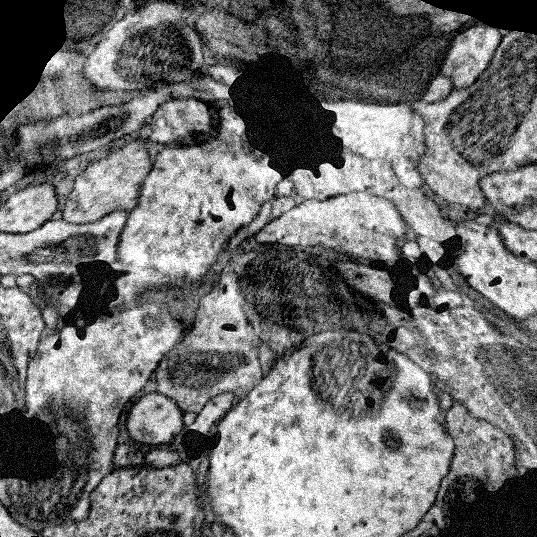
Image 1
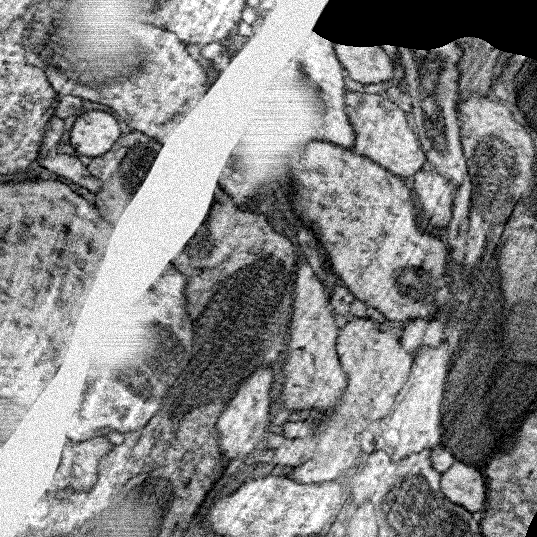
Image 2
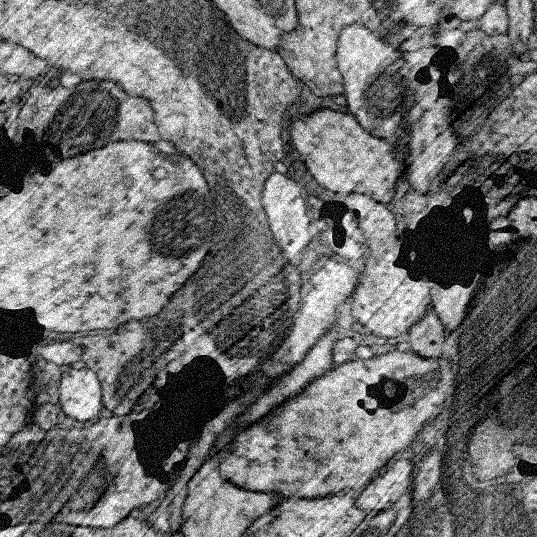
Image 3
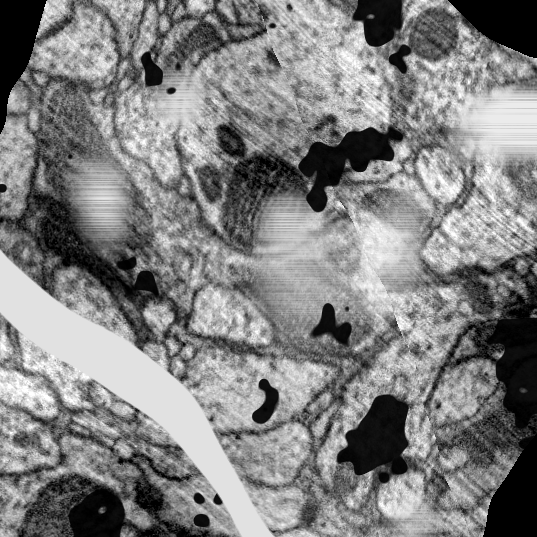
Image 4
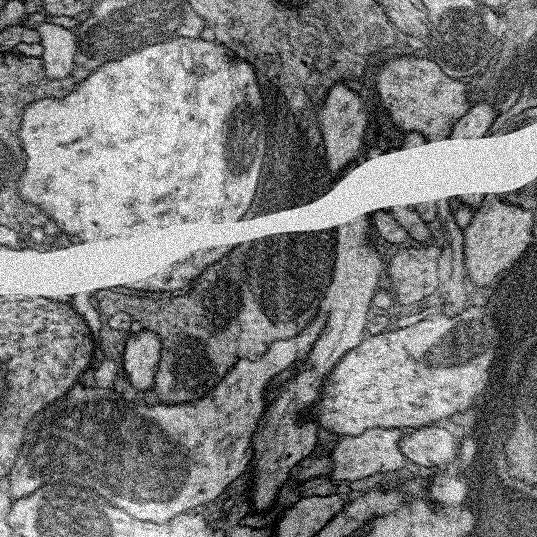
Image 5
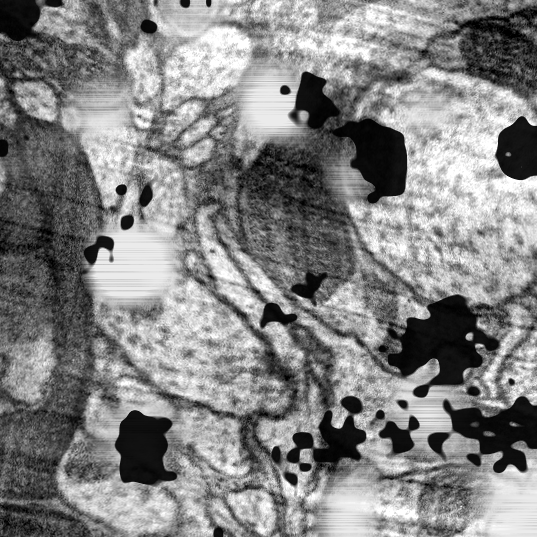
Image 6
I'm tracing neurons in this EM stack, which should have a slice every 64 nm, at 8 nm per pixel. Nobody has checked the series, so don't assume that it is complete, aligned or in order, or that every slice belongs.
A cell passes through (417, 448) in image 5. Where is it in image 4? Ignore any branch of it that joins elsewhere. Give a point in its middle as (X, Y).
(403, 494)

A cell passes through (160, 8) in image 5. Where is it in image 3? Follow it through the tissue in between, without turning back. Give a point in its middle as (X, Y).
(48, 126)

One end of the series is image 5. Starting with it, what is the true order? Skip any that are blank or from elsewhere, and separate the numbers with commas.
5, 6, 3, 2, 1, 4

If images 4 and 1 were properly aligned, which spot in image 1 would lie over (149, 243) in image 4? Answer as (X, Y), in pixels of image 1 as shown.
(470, 347)

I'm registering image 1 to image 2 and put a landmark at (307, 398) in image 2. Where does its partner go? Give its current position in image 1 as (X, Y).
(373, 232)

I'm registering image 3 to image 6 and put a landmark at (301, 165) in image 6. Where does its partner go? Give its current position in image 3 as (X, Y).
(247, 233)

